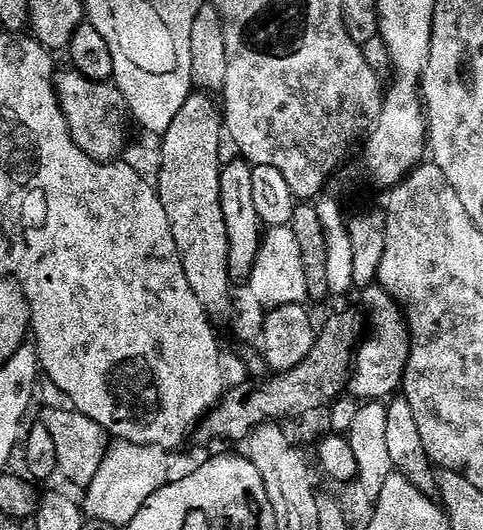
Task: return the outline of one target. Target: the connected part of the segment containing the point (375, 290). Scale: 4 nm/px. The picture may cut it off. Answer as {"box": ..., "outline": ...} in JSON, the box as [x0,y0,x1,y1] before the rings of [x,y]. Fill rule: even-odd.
{"box":[348,284,410,402],"outline":[[[375,284],[365,287],[363,294],[366,295],[363,296],[362,302],[370,309],[369,334],[355,353],[348,390],[355,399],[376,402],[389,399],[401,391],[402,377],[408,368],[410,355],[410,325],[406,322],[402,307],[382,286]]]}

